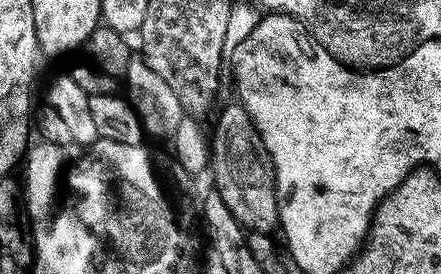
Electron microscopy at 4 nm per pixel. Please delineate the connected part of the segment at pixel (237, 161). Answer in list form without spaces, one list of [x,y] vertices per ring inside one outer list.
[[[224,105],[221,106],[223,109],[218,117],[218,127],[212,133],[210,163],[214,173],[213,188],[220,199],[228,203],[228,211],[236,215],[243,229],[250,233],[273,234],[279,228],[274,164],[243,105]]]

